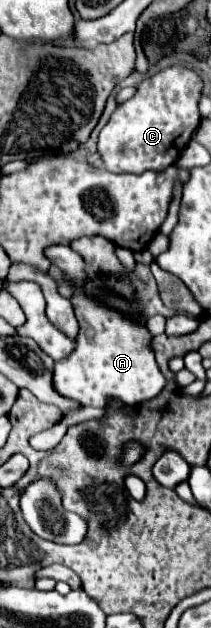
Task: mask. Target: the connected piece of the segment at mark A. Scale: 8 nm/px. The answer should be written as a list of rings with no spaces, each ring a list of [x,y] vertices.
[[[75,291],[71,303],[79,321],[79,335],[75,339],[75,349],[55,363],[53,389],[61,397],[91,407],[105,407],[107,399],[121,399],[127,405],[137,405],[157,397],[165,387],[165,377],[149,347],[149,331],[131,317],[97,303],[81,291]]]

